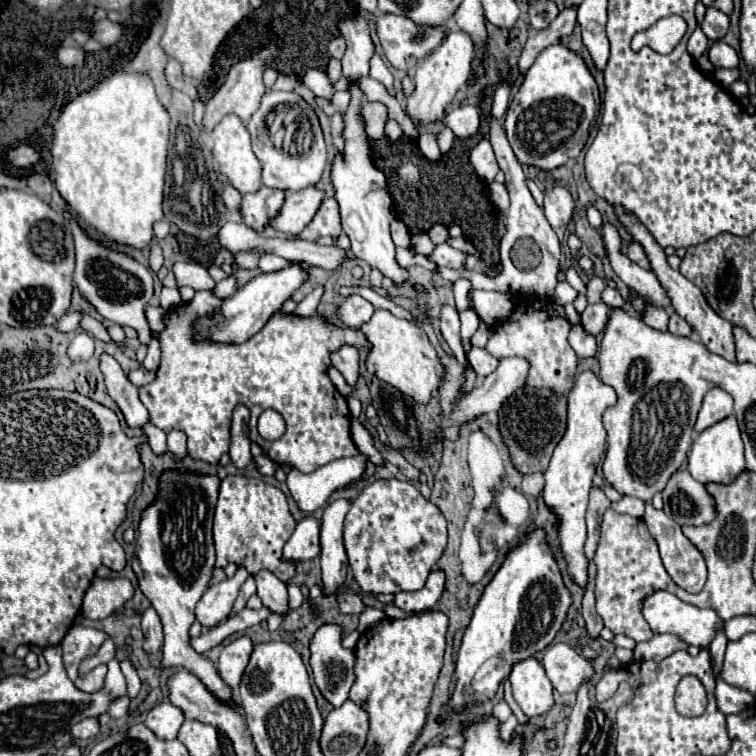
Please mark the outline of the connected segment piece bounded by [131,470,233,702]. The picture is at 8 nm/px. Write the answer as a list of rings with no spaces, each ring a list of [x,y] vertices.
[[[165,470],[159,476],[159,492],[155,500],[141,512],[135,554],[131,560],[133,572],[137,574],[141,592],[149,598],[163,622],[165,646],[163,664],[183,666],[199,676],[205,686],[221,700],[233,702],[231,688],[221,680],[211,660],[197,654],[189,646],[189,626],[195,622],[195,604],[207,590],[213,564],[215,548],[211,536],[213,512],[219,492],[219,476],[197,474],[191,470]]]

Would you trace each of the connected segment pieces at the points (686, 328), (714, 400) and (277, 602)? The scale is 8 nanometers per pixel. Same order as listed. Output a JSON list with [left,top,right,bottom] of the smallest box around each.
[[669,312,691,336],[695,388,733,432],[255,572,289,616]]

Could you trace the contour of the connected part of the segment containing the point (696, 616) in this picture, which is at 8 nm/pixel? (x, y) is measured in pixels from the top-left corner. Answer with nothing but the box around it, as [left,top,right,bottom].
[643,592,723,646]

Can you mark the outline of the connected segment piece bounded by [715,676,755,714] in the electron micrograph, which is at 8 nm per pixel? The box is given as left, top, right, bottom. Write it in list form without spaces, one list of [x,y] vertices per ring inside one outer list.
[[[717,676],[717,688],[715,688],[715,696],[717,696],[717,706],[723,714],[733,714],[733,712],[741,712],[747,706],[753,704],[753,694],[725,684],[719,676]]]

